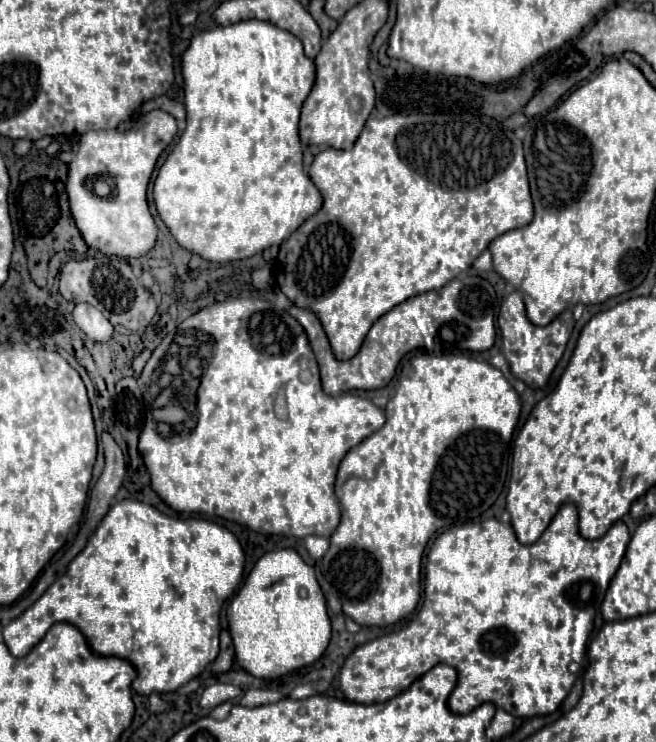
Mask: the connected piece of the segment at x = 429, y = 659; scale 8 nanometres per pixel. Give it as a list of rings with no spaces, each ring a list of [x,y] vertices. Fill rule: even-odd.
[[[565,504],[559,508],[559,512],[555,514],[553,522],[549,524],[549,528],[543,532],[543,536],[535,542],[535,544],[521,544],[513,532],[513,526],[511,524],[503,524],[495,518],[491,520],[485,520],[485,522],[479,522],[479,524],[463,524],[463,526],[455,526],[455,528],[449,528],[445,532],[441,532],[431,550],[429,550],[429,556],[427,556],[427,566],[425,566],[425,600],[423,600],[423,606],[417,614],[417,618],[413,618],[403,630],[399,632],[391,632],[391,634],[385,634],[381,638],[375,638],[373,642],[367,642],[363,646],[359,646],[343,664],[341,668],[341,674],[339,674],[339,684],[341,684],[341,690],[345,692],[345,700],[349,702],[361,702],[361,704],[375,704],[375,702],[387,702],[389,698],[395,698],[397,694],[409,690],[409,686],[421,678],[425,672],[429,672],[433,666],[437,664],[449,664],[457,670],[459,674],[459,680],[457,680],[457,688],[455,692],[449,696],[449,708],[451,712],[455,714],[467,714],[471,710],[475,710],[477,706],[481,706],[483,702],[491,702],[495,704],[497,708],[503,708],[505,712],[513,714],[513,716],[521,716],[521,718],[527,718],[527,716],[539,716],[539,714],[551,714],[559,708],[559,704],[569,696],[575,680],[585,672],[585,666],[587,666],[587,638],[591,634],[591,628],[593,628],[593,618],[595,618],[595,610],[591,606],[601,606],[603,598],[605,598],[605,592],[609,588],[609,582],[613,578],[613,574],[617,572],[617,566],[621,564],[621,558],[625,556],[625,546],[629,544],[629,530],[625,526],[625,522],[615,522],[609,532],[601,538],[601,540],[587,540],[579,534],[579,516],[577,516],[577,506],[573,504]]]

